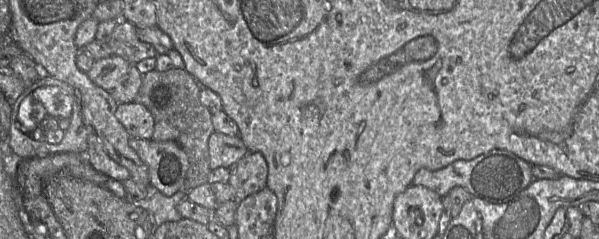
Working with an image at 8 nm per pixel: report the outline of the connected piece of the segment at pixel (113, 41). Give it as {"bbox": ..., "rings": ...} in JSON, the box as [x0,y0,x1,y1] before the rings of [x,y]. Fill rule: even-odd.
{"bbox":[107,19,158,65],"rings":[[[124,19],[117,21],[107,45],[112,49],[113,54],[122,57],[131,65],[147,58],[156,58],[158,55],[151,44],[137,36],[136,27]]]}

